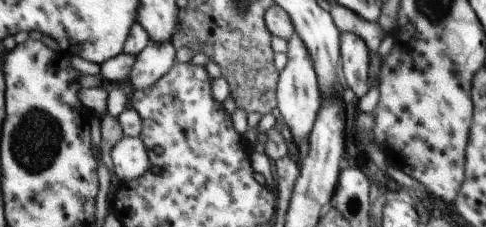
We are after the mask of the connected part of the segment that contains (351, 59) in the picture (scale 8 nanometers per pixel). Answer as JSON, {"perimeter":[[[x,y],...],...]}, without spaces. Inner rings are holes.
{"perimeter":[[[340,32],[342,74],[346,87],[356,98],[363,97],[369,89],[367,83],[367,65],[369,53],[362,38],[351,32]]]}

